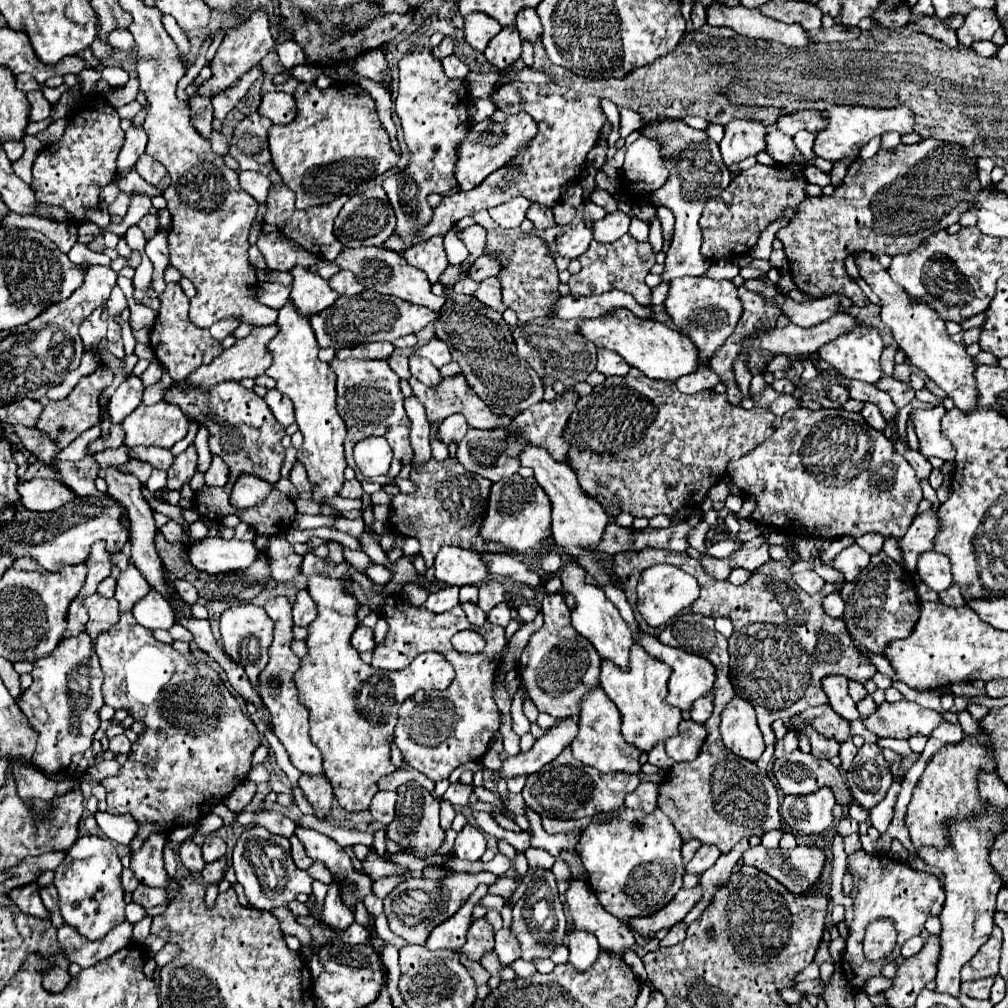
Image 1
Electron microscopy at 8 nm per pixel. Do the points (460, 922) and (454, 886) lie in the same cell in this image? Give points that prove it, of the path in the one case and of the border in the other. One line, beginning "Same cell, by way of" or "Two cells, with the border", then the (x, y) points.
Two cells, with the border (424, 945), (430, 932), (436, 926), (442, 924), (442, 922), (448, 920), (450, 916), (453, 916), (480, 884), (488, 885)

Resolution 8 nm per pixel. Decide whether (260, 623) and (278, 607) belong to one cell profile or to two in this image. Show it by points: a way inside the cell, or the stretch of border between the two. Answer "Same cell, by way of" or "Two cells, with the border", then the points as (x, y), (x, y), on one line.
Two cells, with the border (259, 691), (261, 684), (260, 672), (263, 672), (264, 668), (268, 665), (269, 645), (273, 642), (274, 633), (273, 620), (268, 616), (262, 604)

